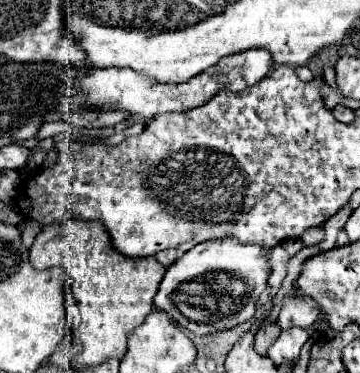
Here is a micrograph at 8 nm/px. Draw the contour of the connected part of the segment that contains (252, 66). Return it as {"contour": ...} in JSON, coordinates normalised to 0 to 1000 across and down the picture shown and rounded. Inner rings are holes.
{"contour":[[[703,131],[664,142],[664,158],[631,147],[597,180],[581,180],[575,190],[542,201],[514,223],[425,223],[419,212],[403,212],[397,201],[381,201],[381,190],[358,185],[258,185],[247,201],[225,206],[225,239],[236,255],[247,255],[247,276],[286,276],[286,282],[314,276],[319,292],[353,292],[369,308],[397,308],[403,319],[419,319],[464,298],[503,303],[536,287],[558,287],[558,276],[569,276],[608,244],[669,249],[686,233],[719,223],[719,212],[747,201],[753,185],[758,185],[758,158],[747,153],[747,137]]]}

